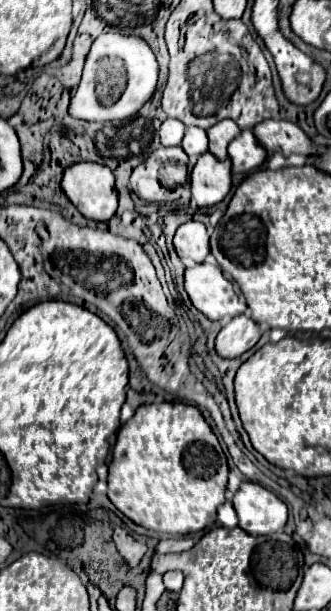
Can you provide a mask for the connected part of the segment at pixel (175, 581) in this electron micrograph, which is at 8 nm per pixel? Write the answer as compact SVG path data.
M167 571L163 575L163 581L165 581L165 587L169 591L175 591L179 593L181 591L181 585L183 585L183 573L181 571Z

